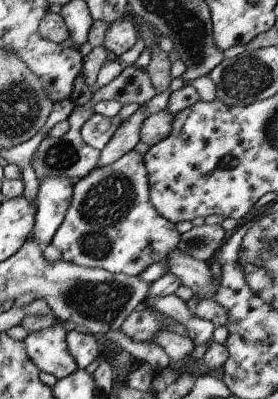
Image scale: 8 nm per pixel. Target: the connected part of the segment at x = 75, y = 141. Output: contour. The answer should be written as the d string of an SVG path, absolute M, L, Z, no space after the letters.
M91 103L75 106L66 119L69 122L69 131L58 139L47 135L40 142L40 145L37 145L37 149L32 155L32 169L35 177L41 180L45 178L68 178L70 180L73 177L80 179L88 175L96 167L99 152L87 146L80 137L80 128L93 113L94 109Z

